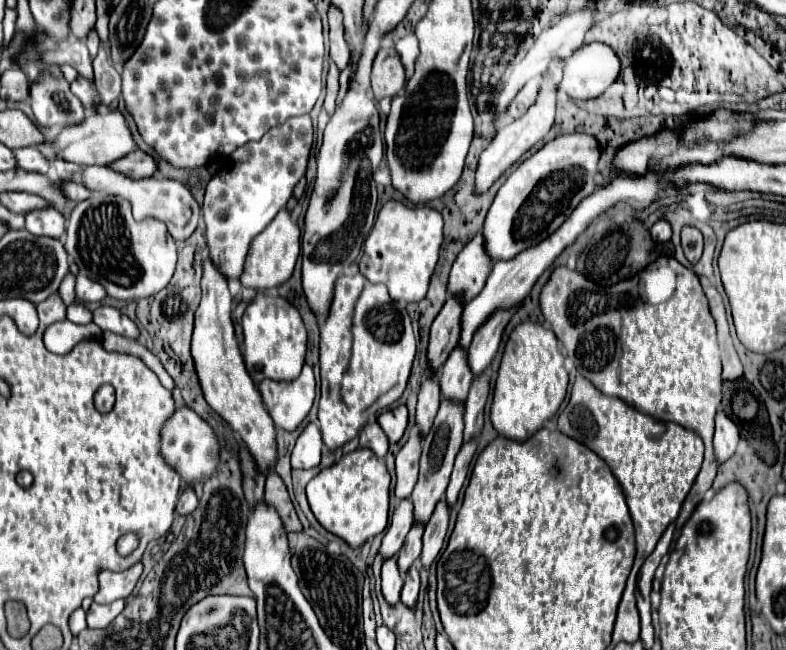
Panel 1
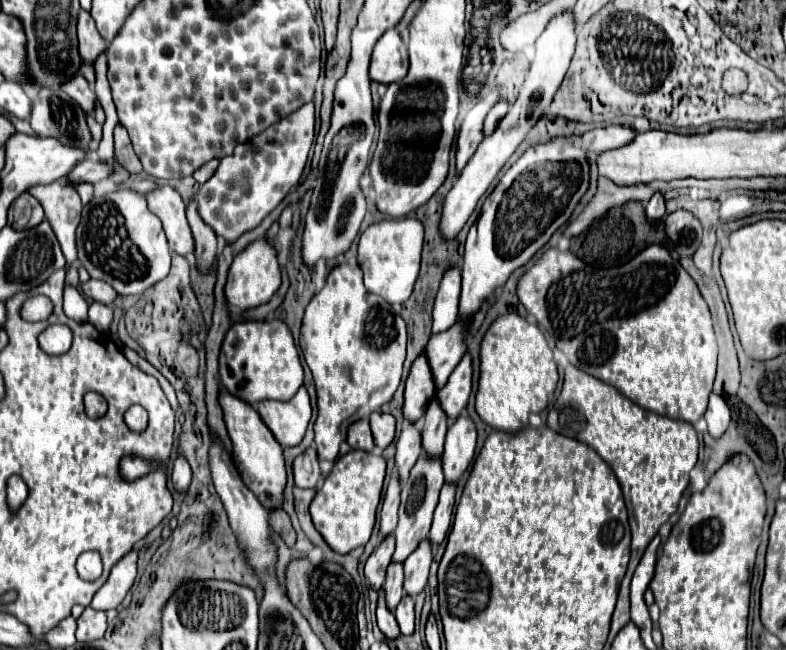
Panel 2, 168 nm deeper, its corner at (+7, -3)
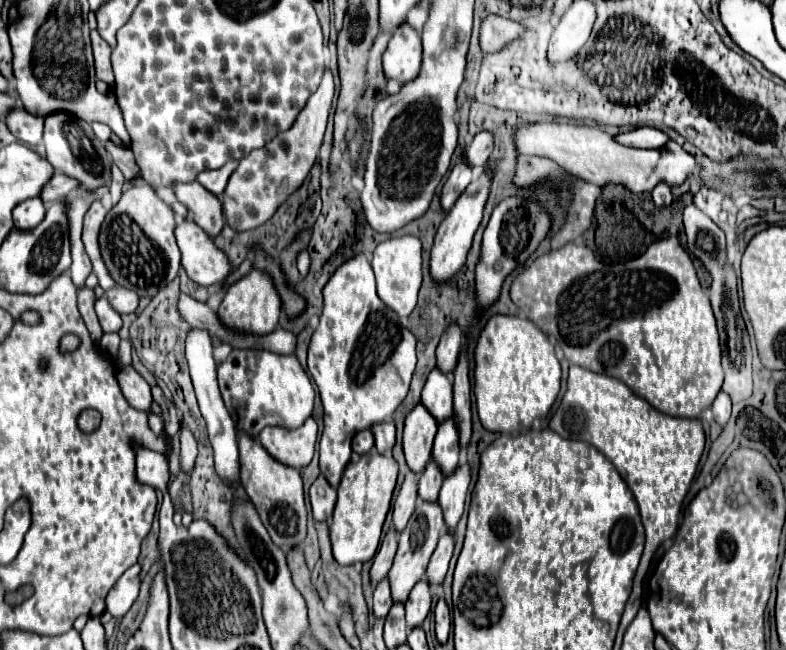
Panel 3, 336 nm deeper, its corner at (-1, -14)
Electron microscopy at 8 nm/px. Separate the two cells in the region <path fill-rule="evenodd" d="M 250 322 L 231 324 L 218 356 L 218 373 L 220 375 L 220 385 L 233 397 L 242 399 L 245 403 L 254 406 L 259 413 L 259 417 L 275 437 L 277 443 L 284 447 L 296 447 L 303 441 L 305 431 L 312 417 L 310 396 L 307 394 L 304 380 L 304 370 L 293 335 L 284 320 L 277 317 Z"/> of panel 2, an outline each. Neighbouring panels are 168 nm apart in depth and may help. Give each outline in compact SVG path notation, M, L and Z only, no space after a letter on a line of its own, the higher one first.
M273 319L231 324L218 356L222 388L254 407L265 400L289 401L306 383L291 330L284 320Z
M301 386L289 401L265 400L255 407L282 448L296 447L305 437L312 417L310 396L307 393L306 387Z

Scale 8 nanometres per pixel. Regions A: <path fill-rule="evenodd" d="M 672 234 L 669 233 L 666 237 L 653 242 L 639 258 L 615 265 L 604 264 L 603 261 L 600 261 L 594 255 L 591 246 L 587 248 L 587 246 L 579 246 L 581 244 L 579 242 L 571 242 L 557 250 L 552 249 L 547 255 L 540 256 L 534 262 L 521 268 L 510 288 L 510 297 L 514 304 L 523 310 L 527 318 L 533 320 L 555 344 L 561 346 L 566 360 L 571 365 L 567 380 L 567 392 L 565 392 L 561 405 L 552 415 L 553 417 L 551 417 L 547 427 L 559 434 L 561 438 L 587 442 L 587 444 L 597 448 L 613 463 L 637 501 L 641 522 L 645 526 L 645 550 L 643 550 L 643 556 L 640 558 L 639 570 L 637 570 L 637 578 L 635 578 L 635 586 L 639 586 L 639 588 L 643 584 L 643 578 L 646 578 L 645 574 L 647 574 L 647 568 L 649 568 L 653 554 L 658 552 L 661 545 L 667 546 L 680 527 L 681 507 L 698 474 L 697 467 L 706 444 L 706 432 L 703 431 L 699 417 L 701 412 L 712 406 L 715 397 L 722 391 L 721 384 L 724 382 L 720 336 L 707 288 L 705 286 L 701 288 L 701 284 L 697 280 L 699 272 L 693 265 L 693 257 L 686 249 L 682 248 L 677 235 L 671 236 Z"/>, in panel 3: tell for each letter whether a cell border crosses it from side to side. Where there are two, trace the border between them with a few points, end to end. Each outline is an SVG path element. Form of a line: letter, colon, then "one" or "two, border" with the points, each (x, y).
A: two, border (571, 365), (619, 379), (663, 413), (673, 417), (698, 419)

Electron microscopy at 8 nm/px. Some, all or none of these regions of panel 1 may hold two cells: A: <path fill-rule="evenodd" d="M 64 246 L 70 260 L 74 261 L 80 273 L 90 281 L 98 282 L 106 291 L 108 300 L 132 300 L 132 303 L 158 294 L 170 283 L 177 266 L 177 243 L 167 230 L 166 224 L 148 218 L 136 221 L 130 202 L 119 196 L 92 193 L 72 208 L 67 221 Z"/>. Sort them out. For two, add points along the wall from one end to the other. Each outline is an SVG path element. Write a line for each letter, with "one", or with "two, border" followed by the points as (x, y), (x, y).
A: one

